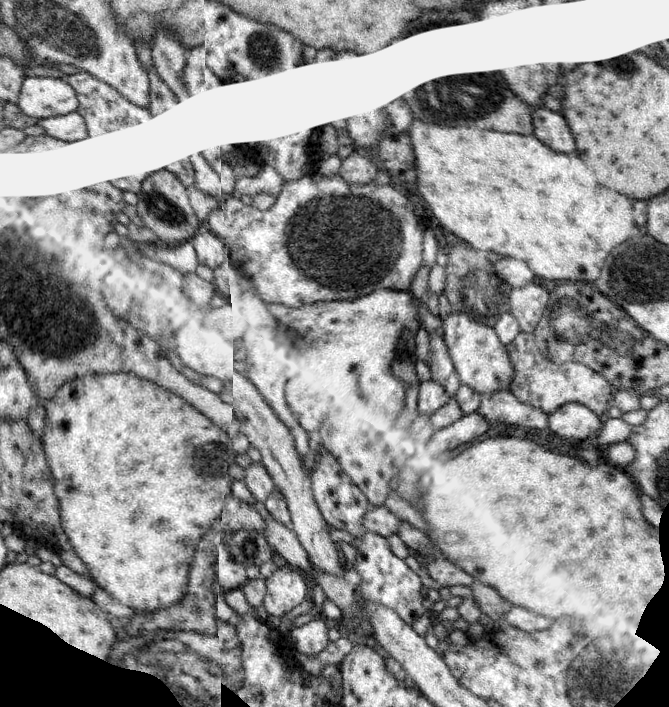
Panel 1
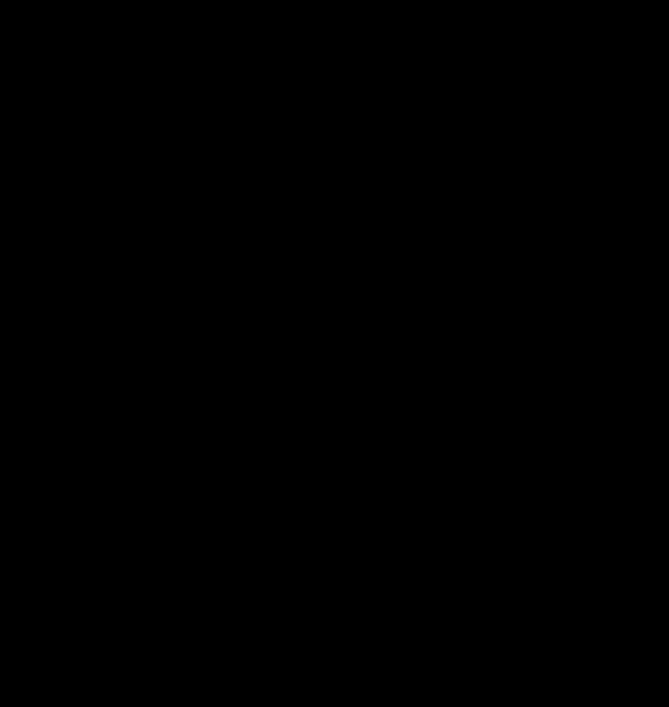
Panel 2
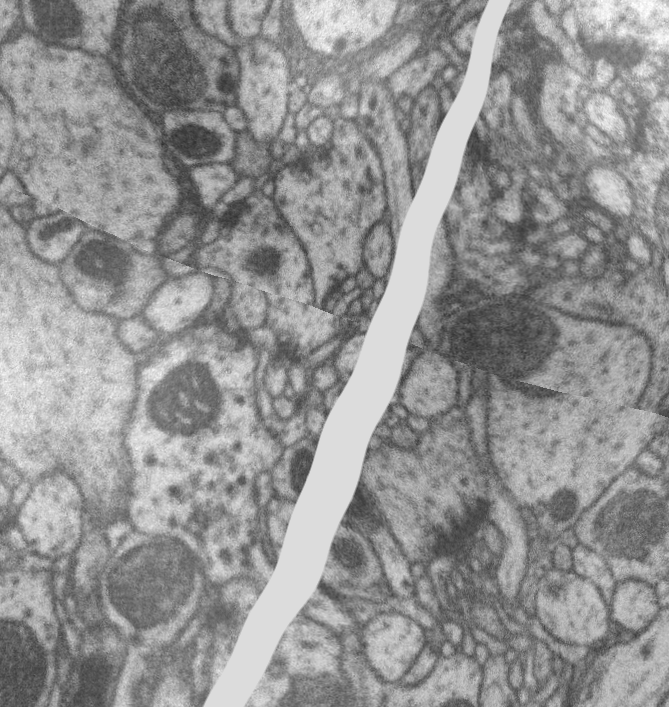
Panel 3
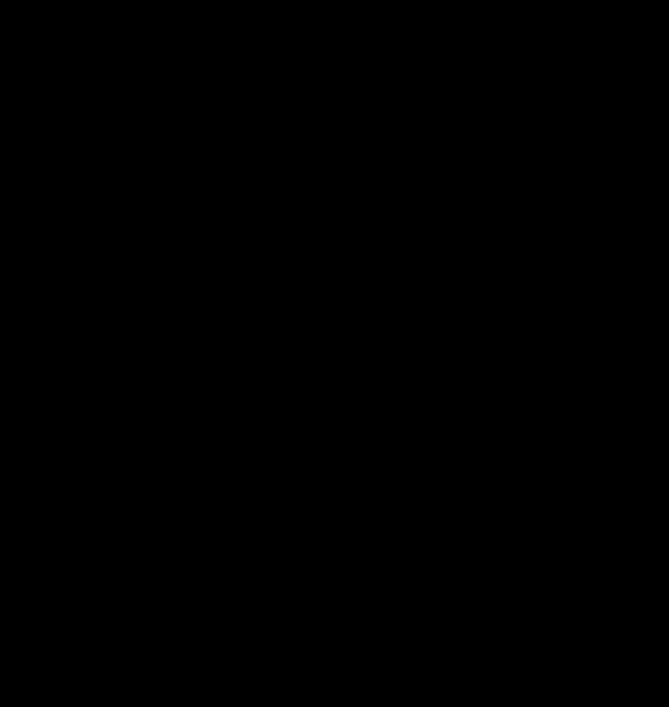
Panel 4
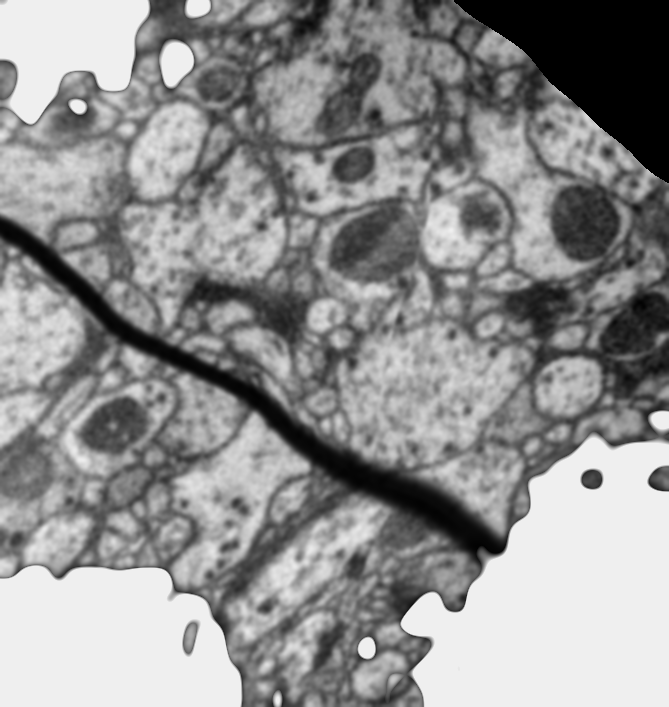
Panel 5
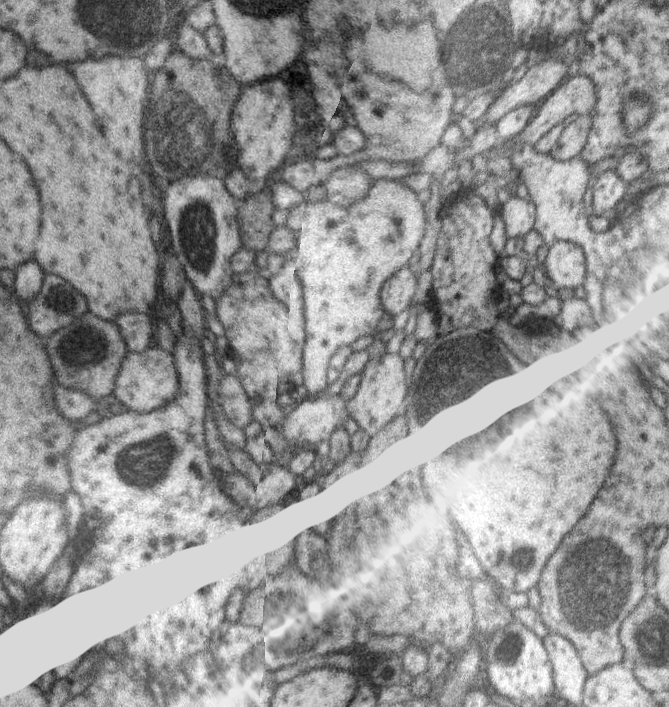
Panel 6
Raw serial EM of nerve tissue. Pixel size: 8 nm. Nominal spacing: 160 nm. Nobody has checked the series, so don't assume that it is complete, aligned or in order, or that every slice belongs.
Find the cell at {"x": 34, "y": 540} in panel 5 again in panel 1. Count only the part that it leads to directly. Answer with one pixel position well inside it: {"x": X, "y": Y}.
{"x": 478, "y": 358}

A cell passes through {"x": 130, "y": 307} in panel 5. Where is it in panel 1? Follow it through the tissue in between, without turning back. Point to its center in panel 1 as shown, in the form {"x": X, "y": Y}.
{"x": 365, "y": 121}

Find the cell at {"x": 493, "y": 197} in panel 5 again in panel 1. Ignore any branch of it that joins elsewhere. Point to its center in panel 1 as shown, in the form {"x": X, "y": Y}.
{"x": 41, "y": 98}

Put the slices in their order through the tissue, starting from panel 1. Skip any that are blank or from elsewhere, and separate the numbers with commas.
1, 3, 6, 5

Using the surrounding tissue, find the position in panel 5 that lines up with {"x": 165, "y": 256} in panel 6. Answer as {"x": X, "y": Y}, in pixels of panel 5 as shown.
{"x": 92, "y": 378}

